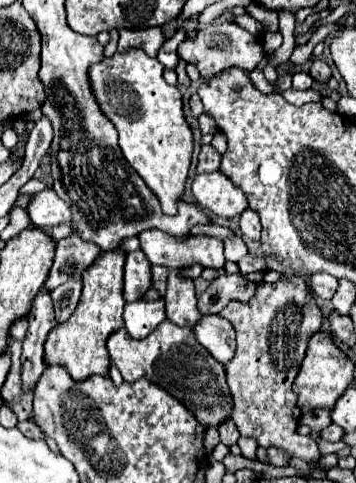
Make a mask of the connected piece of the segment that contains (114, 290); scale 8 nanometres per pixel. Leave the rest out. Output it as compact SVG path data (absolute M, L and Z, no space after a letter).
M113 249L103 253L85 273L83 273L83 293L81 293L81 301L77 305L77 309L73 311L71 319L67 319L65 323L59 323L47 337L45 341L45 361L47 365L57 365L61 363L61 367L65 367L69 371L69 375L79 381L79 379L89 379L91 375L101 375L101 377L109 377L109 353L107 353L107 339L111 333L115 333L117 329L123 327L123 307L125 307L125 299L123 299L123 265L125 265L125 251L121 249Z

